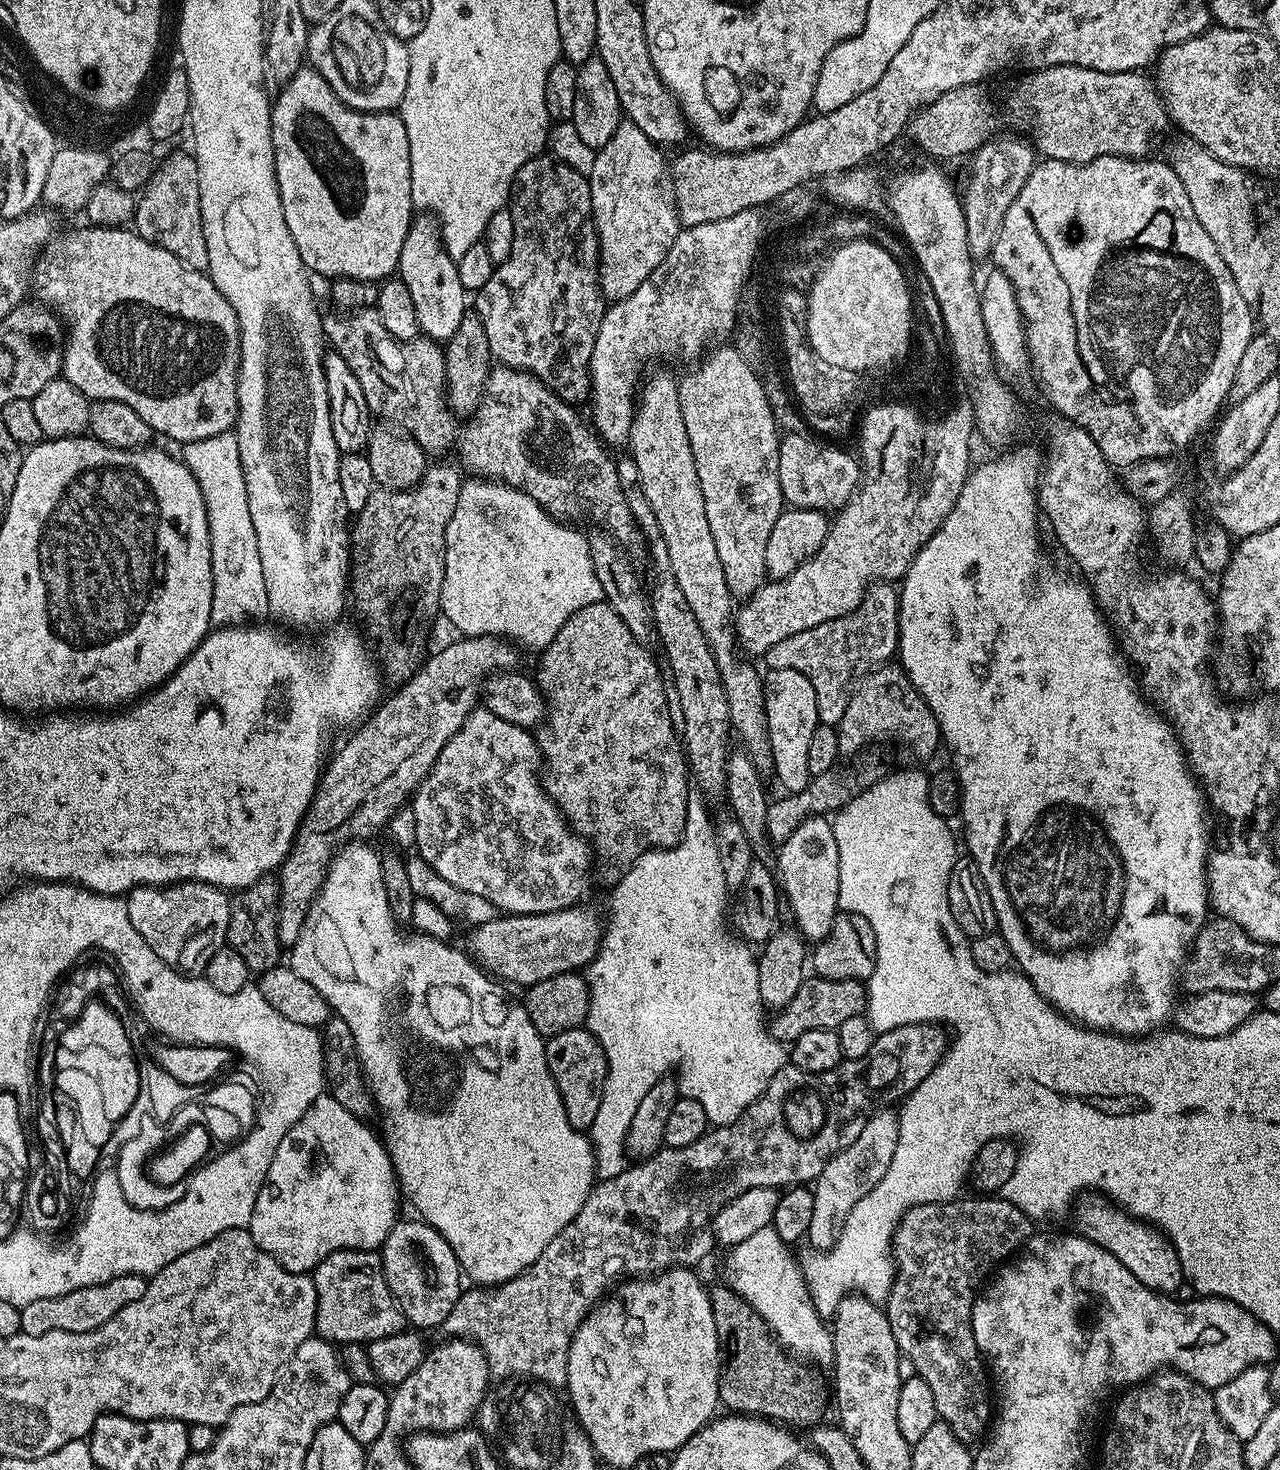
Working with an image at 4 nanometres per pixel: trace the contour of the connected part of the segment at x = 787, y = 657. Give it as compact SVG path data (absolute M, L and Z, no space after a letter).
M881 582L868 589L863 602L850 614L822 622L822 626L810 626L810 630L802 630L802 634L790 634L790 638L770 646L762 660L768 668L798 670L798 674L806 674L810 686L814 686L820 723L836 726L846 714L846 706L850 706L854 681L885 667L891 661L888 659L897 655L899 643L898 588L895 583Z

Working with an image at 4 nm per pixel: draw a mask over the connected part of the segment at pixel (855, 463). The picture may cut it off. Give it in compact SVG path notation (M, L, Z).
M800 432L781 435L778 450L778 482L782 486L785 505L793 508L817 508L825 514L844 507L852 498L860 483L860 462L844 448L836 444L827 444L827 439L817 438L815 435L803 436Z

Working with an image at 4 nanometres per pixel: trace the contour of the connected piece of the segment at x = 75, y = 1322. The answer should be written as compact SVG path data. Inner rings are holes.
M126 1274L122 1278L110 1278L110 1282L102 1282L98 1286L86 1286L78 1290L70 1290L70 1294L62 1294L58 1298L38 1298L38 1302L30 1302L30 1306L20 1309L20 1330L26 1336L50 1334L50 1330L66 1330L67 1332L89 1332L98 1330L118 1310L130 1306L130 1302L138 1302L142 1294L146 1294L148 1280L143 1276Z

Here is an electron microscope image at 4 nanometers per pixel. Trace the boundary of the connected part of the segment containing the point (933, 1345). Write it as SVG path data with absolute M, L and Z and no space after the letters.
M957 1198L948 1201L946 1204L919 1204L918 1206L910 1208L908 1213L898 1222L896 1232L892 1236L892 1255L896 1262L896 1277L892 1280L892 1289L886 1301L886 1311L888 1314L888 1321L890 1322L890 1330L894 1330L894 1338L900 1347L901 1357L903 1357L907 1363L909 1360L909 1362L912 1363L911 1371L915 1373L915 1375L921 1376L922 1379L929 1384L930 1390L934 1390L937 1417L939 1417L943 1423L952 1427L954 1434L959 1440L966 1445L971 1445L973 1443L972 1440L977 1439L976 1441L979 1441L981 1437L985 1435L986 1425L990 1420L990 1412L988 1416L988 1384L990 1388L990 1376L986 1371L986 1365L980 1355L978 1346L972 1337L972 1309L976 1302L978 1289L981 1287L985 1277L987 1277L997 1265L1009 1259L1009 1257L1023 1245L1024 1241L1027 1240L1029 1236L1033 1235L1034 1228L1032 1228L1033 1221L1030 1219L1030 1216L1030 1221L1028 1221L1027 1214L1024 1213L1018 1205L1011 1204L1008 1200L996 1200L1000 1198L976 1198L980 1200L964 1199L965 1198Z

